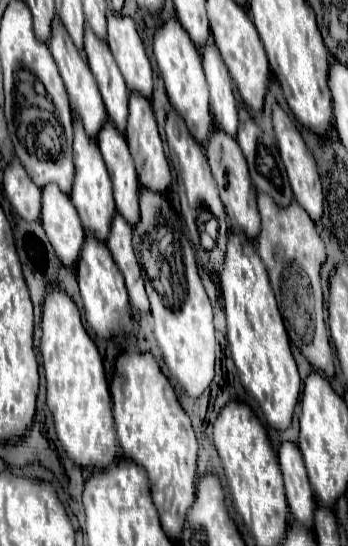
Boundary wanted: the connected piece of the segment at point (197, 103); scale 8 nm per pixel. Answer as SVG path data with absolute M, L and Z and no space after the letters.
M175 17L155 31L153 51L155 51L159 73L161 73L161 79L165 81L165 89L167 89L171 105L185 119L193 137L199 143L203 143L213 127L213 115L209 111L209 89L207 89L205 73L201 69L201 57L193 41L189 41L189 33L181 29L181 23Z

